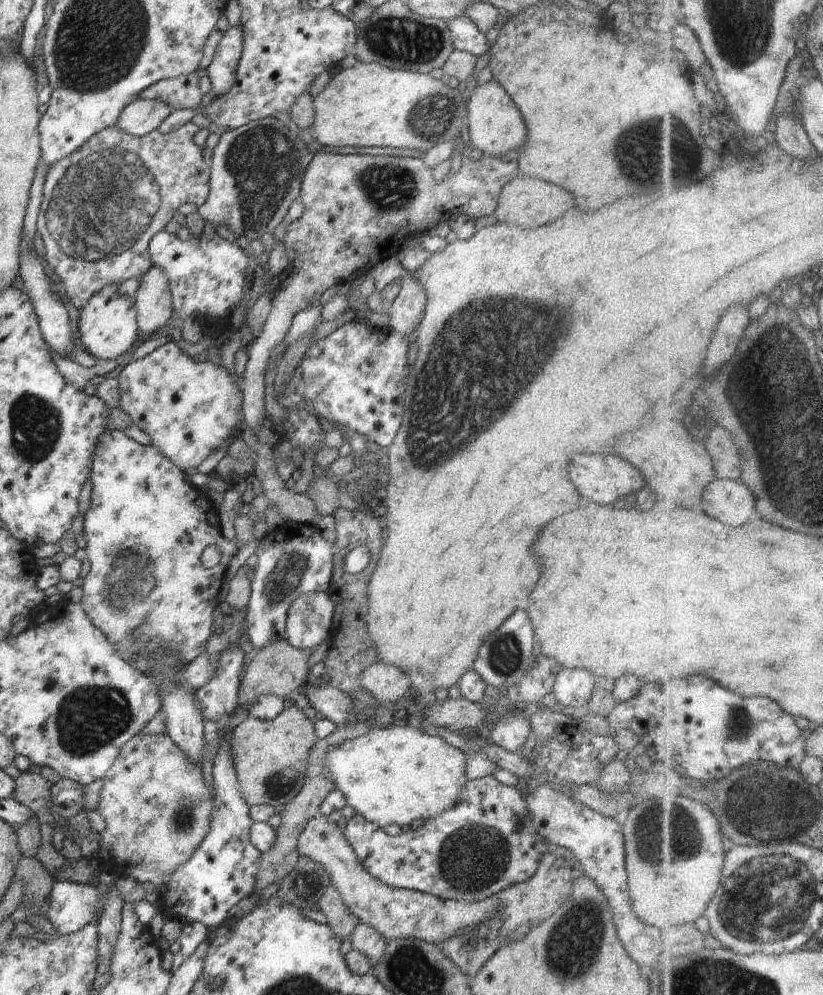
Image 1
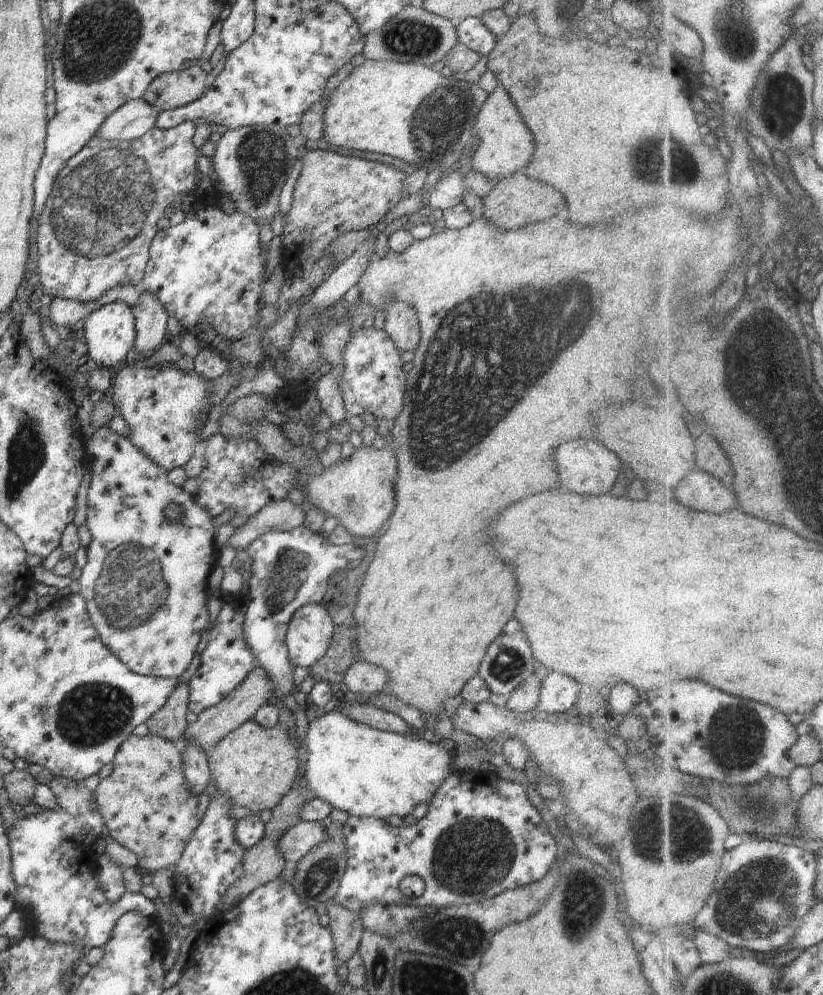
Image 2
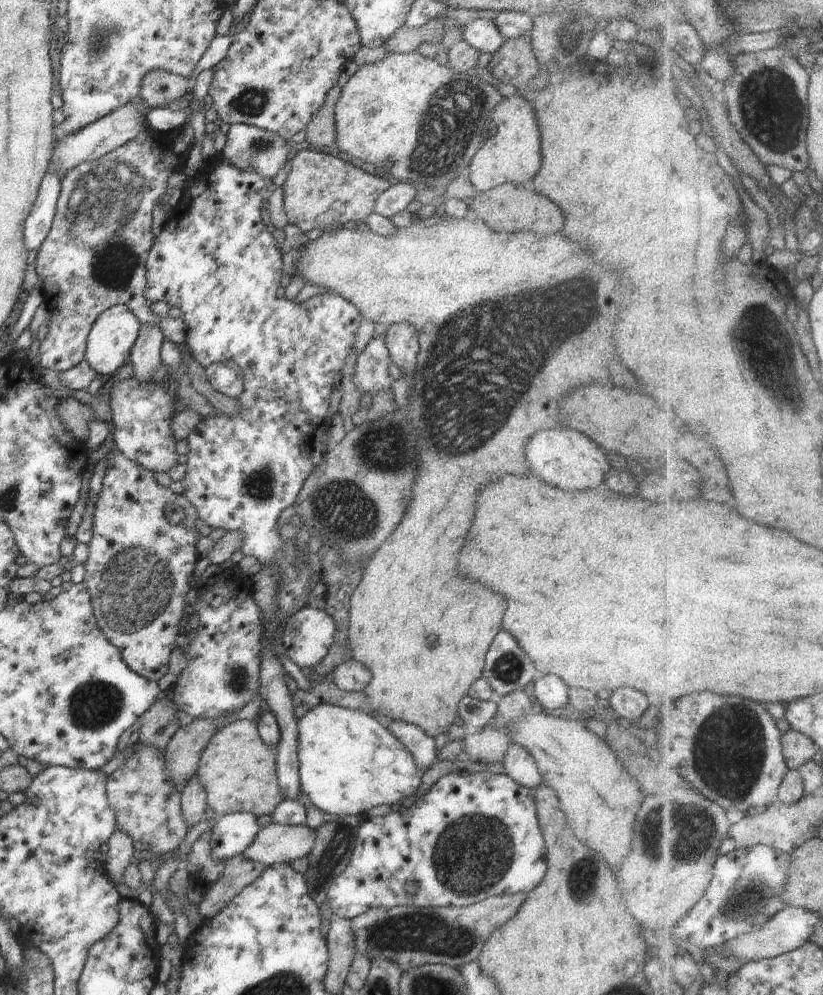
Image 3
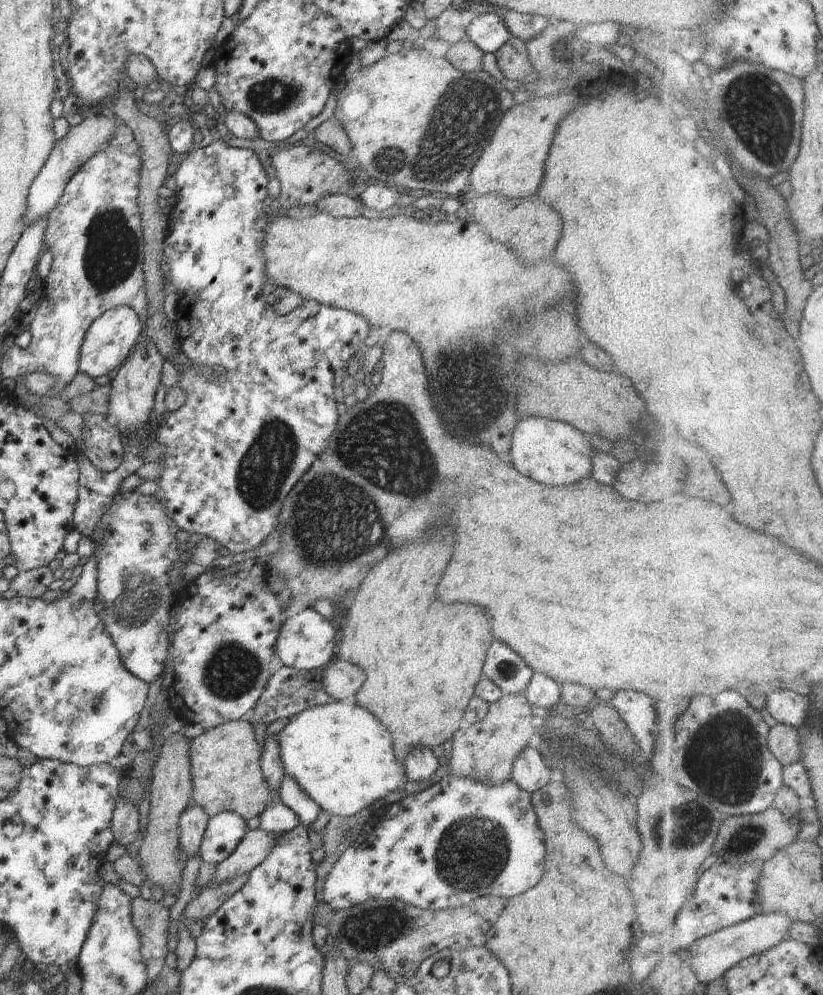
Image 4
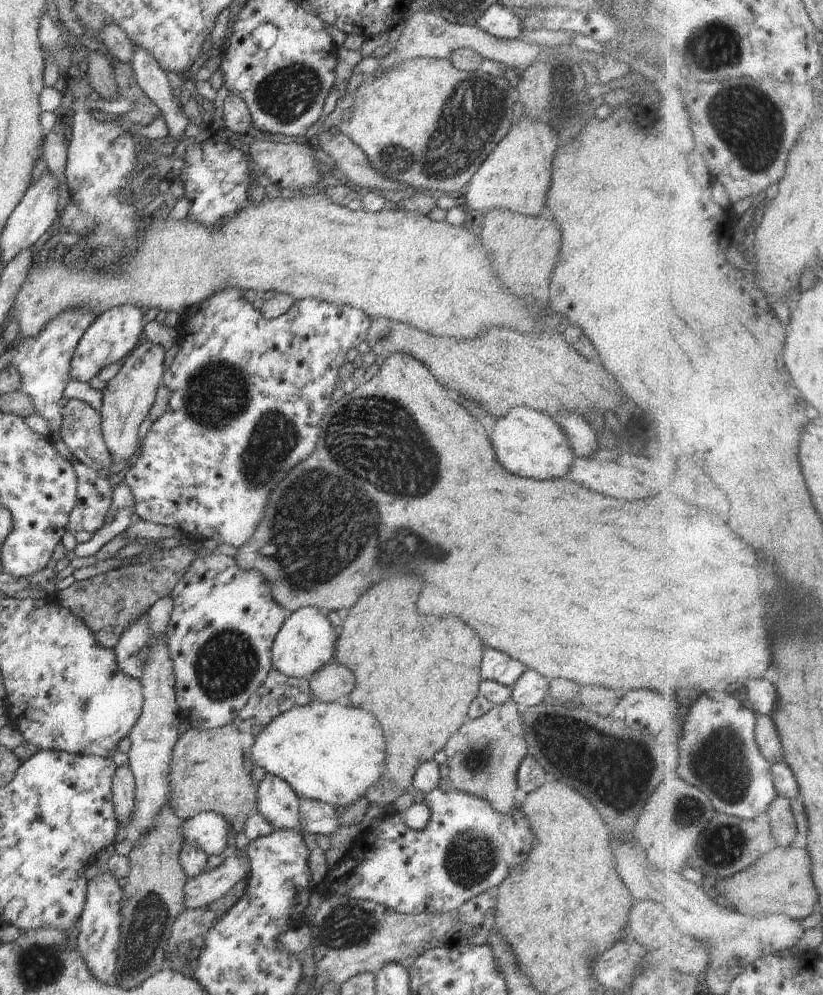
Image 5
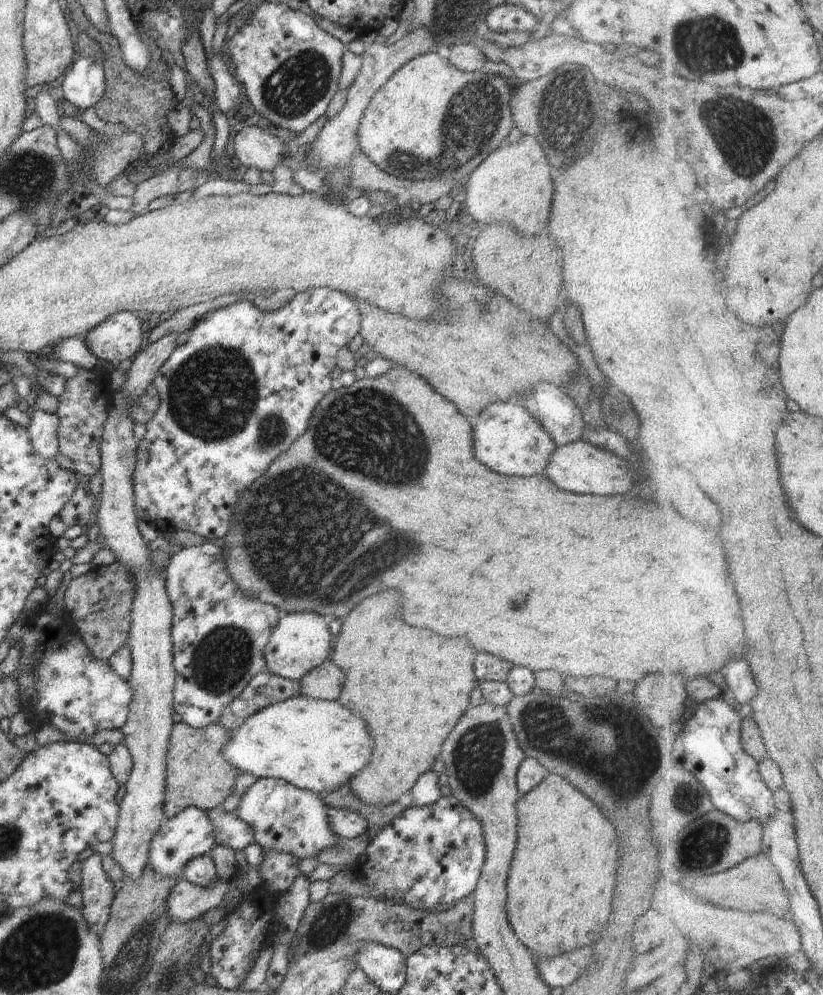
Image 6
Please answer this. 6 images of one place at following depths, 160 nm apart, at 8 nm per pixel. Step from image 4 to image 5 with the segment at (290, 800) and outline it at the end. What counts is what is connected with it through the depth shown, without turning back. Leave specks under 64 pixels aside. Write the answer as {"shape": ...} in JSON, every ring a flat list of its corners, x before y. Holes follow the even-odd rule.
{"shape":[[310,799,299,800,299,819,308,833,332,836,341,826,336,808]]}

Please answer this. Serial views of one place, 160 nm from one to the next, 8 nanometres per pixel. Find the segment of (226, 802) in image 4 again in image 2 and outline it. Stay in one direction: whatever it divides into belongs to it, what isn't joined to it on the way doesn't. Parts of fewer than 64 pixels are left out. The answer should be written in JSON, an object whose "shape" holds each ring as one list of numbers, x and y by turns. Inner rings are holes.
{"shape":[[249,720,224,735,215,744,212,756,208,757,218,793,227,796,233,806,248,808,253,815,272,810,295,784,299,748,295,733,294,729,287,729,280,722,265,729]]}

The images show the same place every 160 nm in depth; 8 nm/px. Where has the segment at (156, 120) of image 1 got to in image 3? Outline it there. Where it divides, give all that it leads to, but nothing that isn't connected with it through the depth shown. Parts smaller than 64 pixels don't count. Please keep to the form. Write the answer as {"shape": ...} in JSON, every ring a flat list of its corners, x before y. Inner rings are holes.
{"shape":[[140,101,128,103,107,114,105,117,98,119,96,122,89,124,86,128,64,137,62,140,58,140,53,150,48,171,56,171,63,178,72,167,86,161,91,161,92,159,99,159,116,147,130,142,140,132,146,130,145,126,147,122,145,116,147,110,148,107]]}

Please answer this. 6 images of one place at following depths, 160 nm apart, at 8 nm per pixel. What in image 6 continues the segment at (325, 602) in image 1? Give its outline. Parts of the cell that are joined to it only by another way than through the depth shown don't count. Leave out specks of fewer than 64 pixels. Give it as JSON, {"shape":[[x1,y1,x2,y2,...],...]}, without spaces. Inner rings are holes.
{"shape":[[306,611,285,613,272,631,272,636,266,645,264,653,266,668,282,678,299,681,324,661,330,660,330,646,332,646,332,635,326,618,321,614]]}

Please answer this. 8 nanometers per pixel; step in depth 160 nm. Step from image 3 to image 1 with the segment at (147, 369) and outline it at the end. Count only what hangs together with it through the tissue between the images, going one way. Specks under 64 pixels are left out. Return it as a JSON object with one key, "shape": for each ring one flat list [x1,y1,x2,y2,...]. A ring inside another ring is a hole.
{"shape":[[150,265,150,268,141,276,134,300,137,308,137,325,141,340,150,338,161,326,164,326,170,320,174,313,169,280,158,265]]}

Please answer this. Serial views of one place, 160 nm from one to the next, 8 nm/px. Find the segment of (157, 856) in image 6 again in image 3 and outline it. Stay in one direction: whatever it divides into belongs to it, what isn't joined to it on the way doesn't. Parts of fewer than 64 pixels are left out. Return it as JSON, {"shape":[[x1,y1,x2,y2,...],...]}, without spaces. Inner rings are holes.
{"shape":[[250,813,221,815,210,831,213,857,228,860,230,857,243,854,261,829,256,820,257,816]]}

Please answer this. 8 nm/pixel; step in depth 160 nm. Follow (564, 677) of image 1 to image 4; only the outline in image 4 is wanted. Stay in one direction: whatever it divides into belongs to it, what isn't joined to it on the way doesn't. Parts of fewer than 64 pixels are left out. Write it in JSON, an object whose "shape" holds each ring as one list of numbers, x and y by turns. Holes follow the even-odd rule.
{"shape":[[533,673,528,686,522,692,530,706,553,709,561,702,561,685,544,673]]}

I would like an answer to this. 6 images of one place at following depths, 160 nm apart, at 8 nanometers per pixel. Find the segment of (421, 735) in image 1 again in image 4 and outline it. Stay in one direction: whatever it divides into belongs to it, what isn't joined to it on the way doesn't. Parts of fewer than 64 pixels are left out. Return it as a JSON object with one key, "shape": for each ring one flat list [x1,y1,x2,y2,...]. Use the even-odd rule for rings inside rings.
{"shape":[[334,701,306,709,290,719,277,736,279,753,288,773,323,811,351,817,368,809,374,802,383,802,388,793,403,790,408,781,403,765,395,755,390,733,376,717,353,701]]}

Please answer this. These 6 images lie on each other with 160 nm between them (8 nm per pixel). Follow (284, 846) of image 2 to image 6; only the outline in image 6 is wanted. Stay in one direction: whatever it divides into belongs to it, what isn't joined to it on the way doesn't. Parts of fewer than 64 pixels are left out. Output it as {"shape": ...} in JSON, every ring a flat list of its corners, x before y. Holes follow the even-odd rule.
{"shape":[[178,879,166,898,166,914,170,922,190,922,224,901,231,882,218,879,214,884,200,888,186,879]]}

